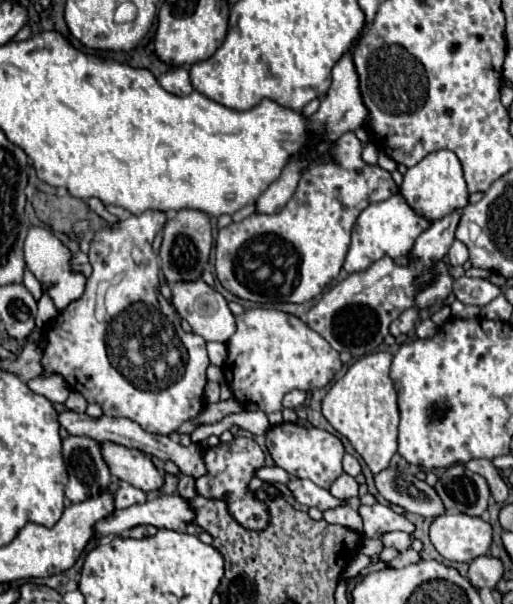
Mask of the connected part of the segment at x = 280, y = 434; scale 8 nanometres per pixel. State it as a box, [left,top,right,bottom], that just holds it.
[266,423,344,489]

